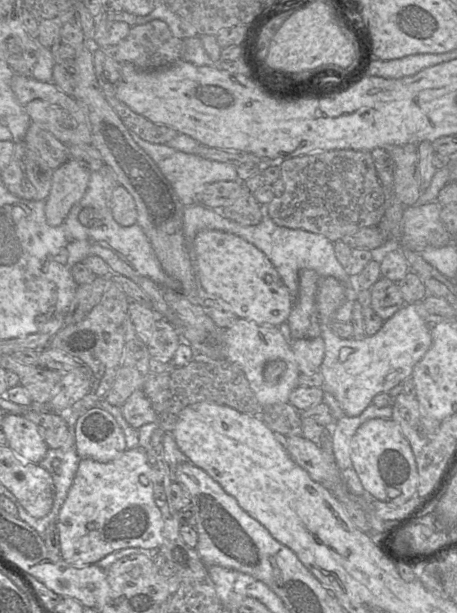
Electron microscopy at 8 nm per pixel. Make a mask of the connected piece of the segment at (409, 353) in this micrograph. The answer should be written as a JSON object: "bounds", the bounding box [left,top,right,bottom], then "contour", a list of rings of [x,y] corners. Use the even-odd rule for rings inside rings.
{"bounds":[316,277,432,416],"contour":[[[324,277],[319,281],[316,294],[316,306],[320,322],[321,337],[325,343],[325,355],[320,366],[323,375],[323,390],[332,393],[341,405],[345,415],[358,416],[370,404],[373,398],[381,393],[388,392],[394,386],[410,377],[414,366],[425,355],[432,344],[431,325],[418,312],[418,303],[408,303],[400,308],[392,317],[387,319],[381,329],[372,336],[363,338],[343,339],[331,329],[335,312],[345,301],[345,286],[334,277]]]}

